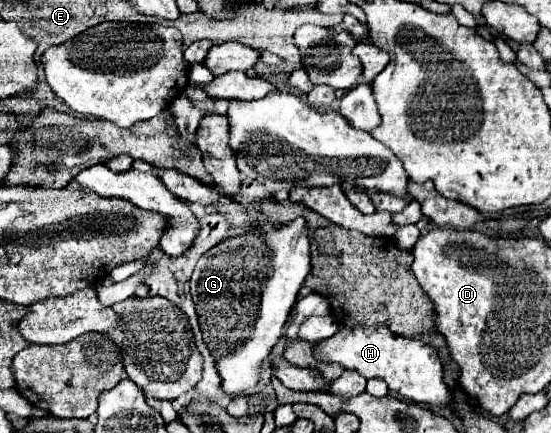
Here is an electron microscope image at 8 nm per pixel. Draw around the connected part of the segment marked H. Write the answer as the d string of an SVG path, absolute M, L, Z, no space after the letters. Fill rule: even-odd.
M356 326L354 330L340 328L332 338L314 344L314 358L320 362L338 362L342 368L354 370L368 380L380 378L388 384L388 390L418 404L450 408L454 402L450 388L442 382L438 354L434 354L424 342L390 334L386 326Z

